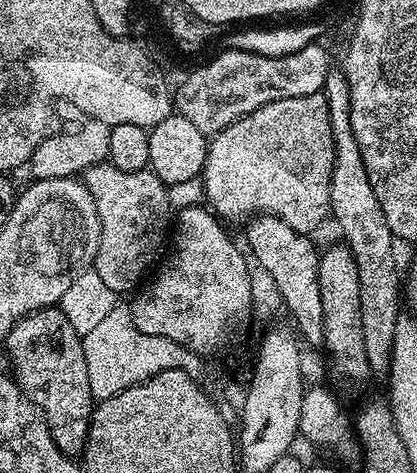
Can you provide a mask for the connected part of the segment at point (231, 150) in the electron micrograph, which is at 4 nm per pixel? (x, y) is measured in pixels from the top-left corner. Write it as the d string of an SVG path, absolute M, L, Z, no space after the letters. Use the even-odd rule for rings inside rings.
M324 91L307 94L303 98L267 102L267 106L259 106L259 110L231 122L231 126L209 140L205 169L200 174L204 184L204 203L225 222L244 221L258 214L268 214L283 218L291 230L313 234L329 216L333 166L335 138L331 138L331 117L327 114Z

